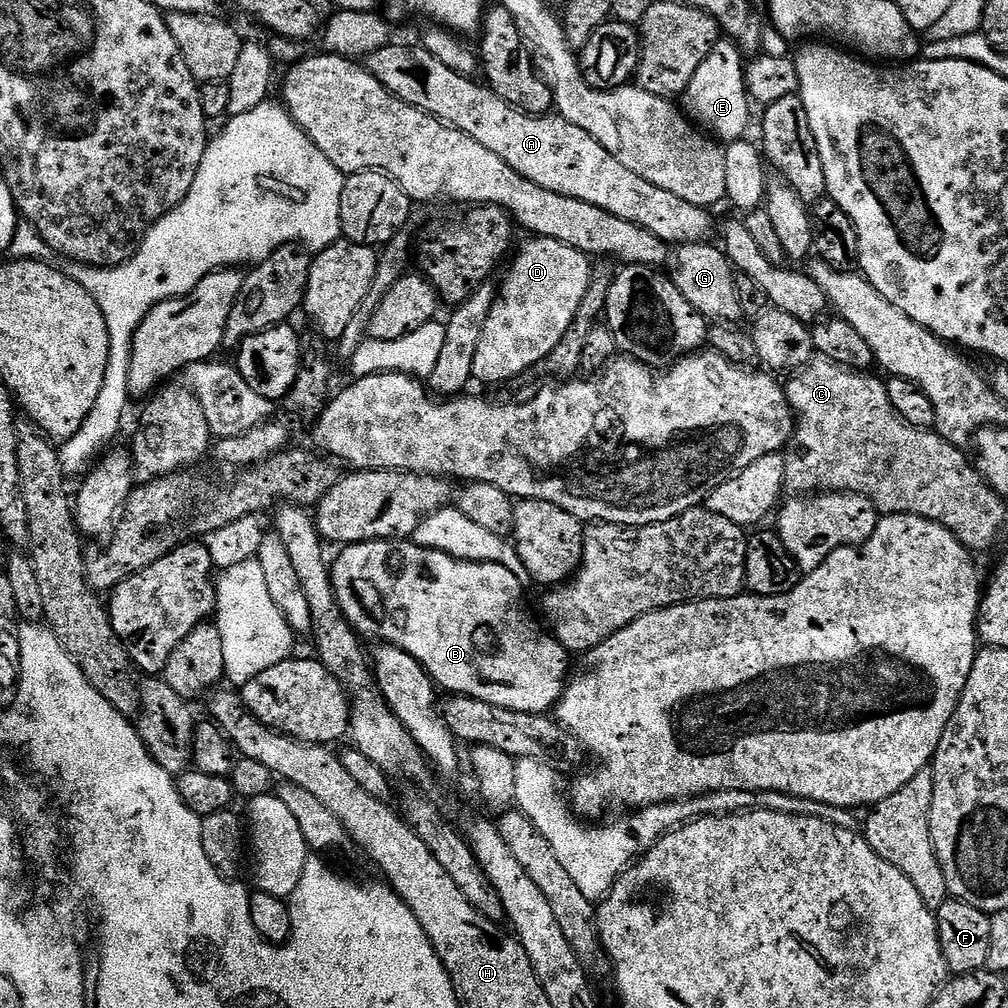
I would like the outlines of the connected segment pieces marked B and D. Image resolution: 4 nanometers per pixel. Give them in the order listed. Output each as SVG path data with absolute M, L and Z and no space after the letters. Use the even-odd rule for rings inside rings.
M411 539L407 540L368 540L364 544L349 544L343 549L344 552L337 558L336 564L331 565L332 587L336 589L336 598L341 605L348 606L352 600L352 592L360 599L360 604L376 619L380 632L385 641L395 642L399 648L406 650L415 660L422 665L424 671L432 677L437 685L445 688L448 694L460 693L464 696L473 696L484 702L493 704L496 708L508 708L511 711L522 711L531 713L547 713L555 709L560 703L560 697L564 695L564 689L570 679L570 664L568 659L570 653L567 648L560 644L555 636L544 632L528 617L524 609L524 600L520 597L522 581L514 578L514 574L506 566L501 564L475 564L473 560L456 560L444 552L433 548L420 548L413 544Z
M545 236L528 238L528 241L516 252L512 260L512 269L504 280L498 295L492 301L492 309L488 312L486 324L482 326L482 336L478 338L478 346L474 350L474 366L472 380L481 380L484 384L500 384L503 380L510 380L520 376L527 368L535 369L562 342L566 330L574 322L578 310L582 306L582 298L592 285L594 269L593 261L585 252L570 247L557 240Z

